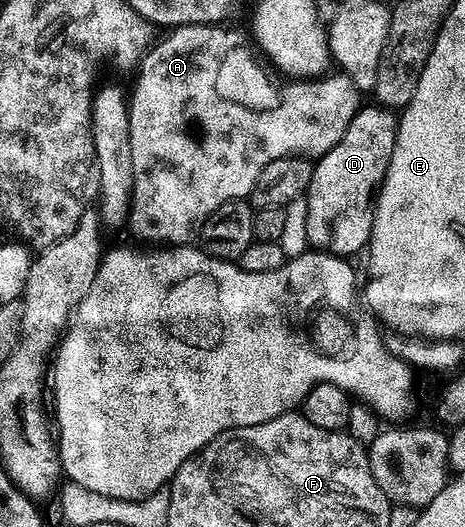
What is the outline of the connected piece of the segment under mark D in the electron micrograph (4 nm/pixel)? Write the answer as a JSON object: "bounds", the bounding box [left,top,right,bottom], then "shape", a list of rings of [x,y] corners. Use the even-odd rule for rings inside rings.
{"bounds":[305,105,399,257],"shape":[[[381,105],[359,107],[352,125],[328,154],[314,163],[310,188],[305,193],[310,247],[339,257],[351,257],[370,242],[374,229],[376,192],[396,145],[399,116]]]}

